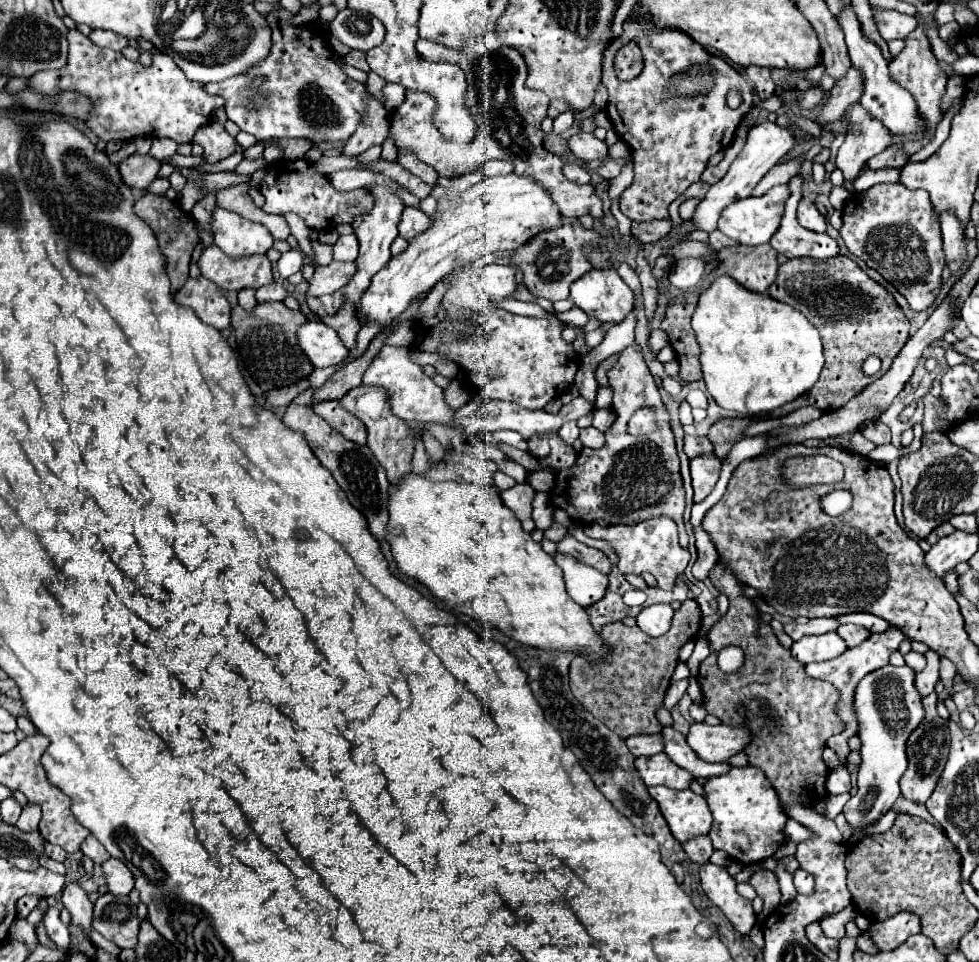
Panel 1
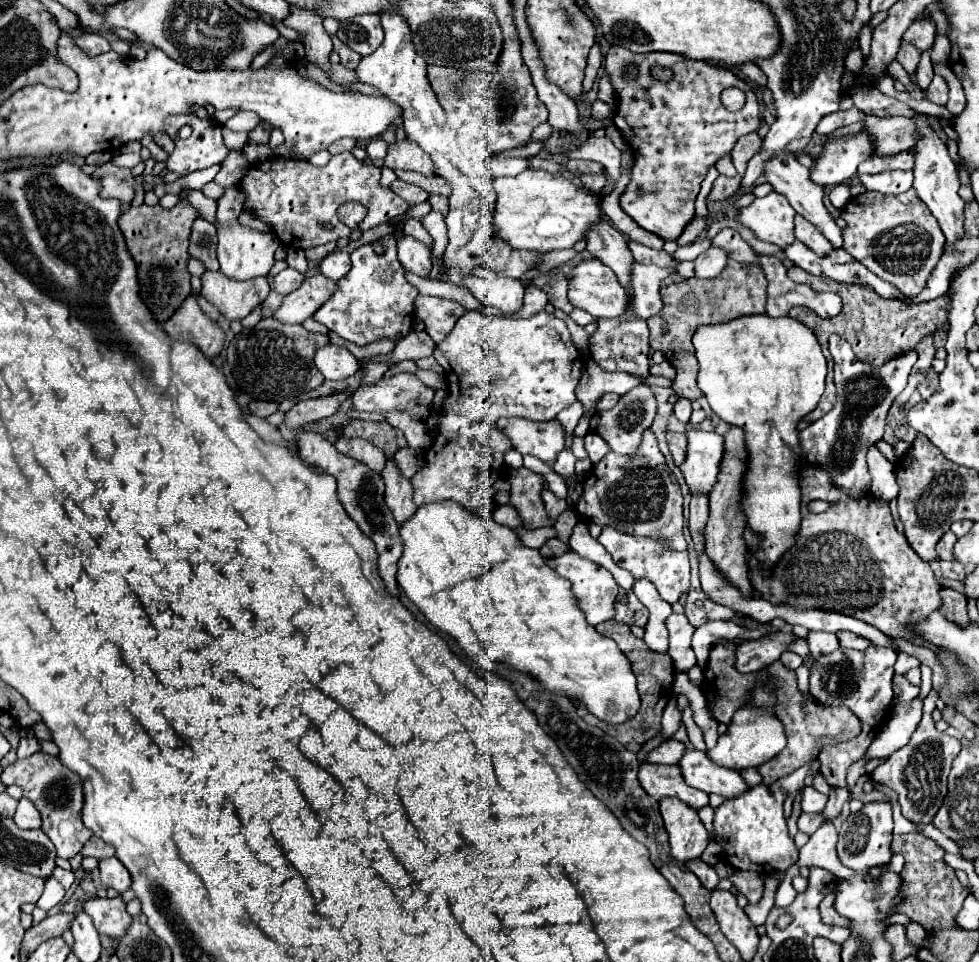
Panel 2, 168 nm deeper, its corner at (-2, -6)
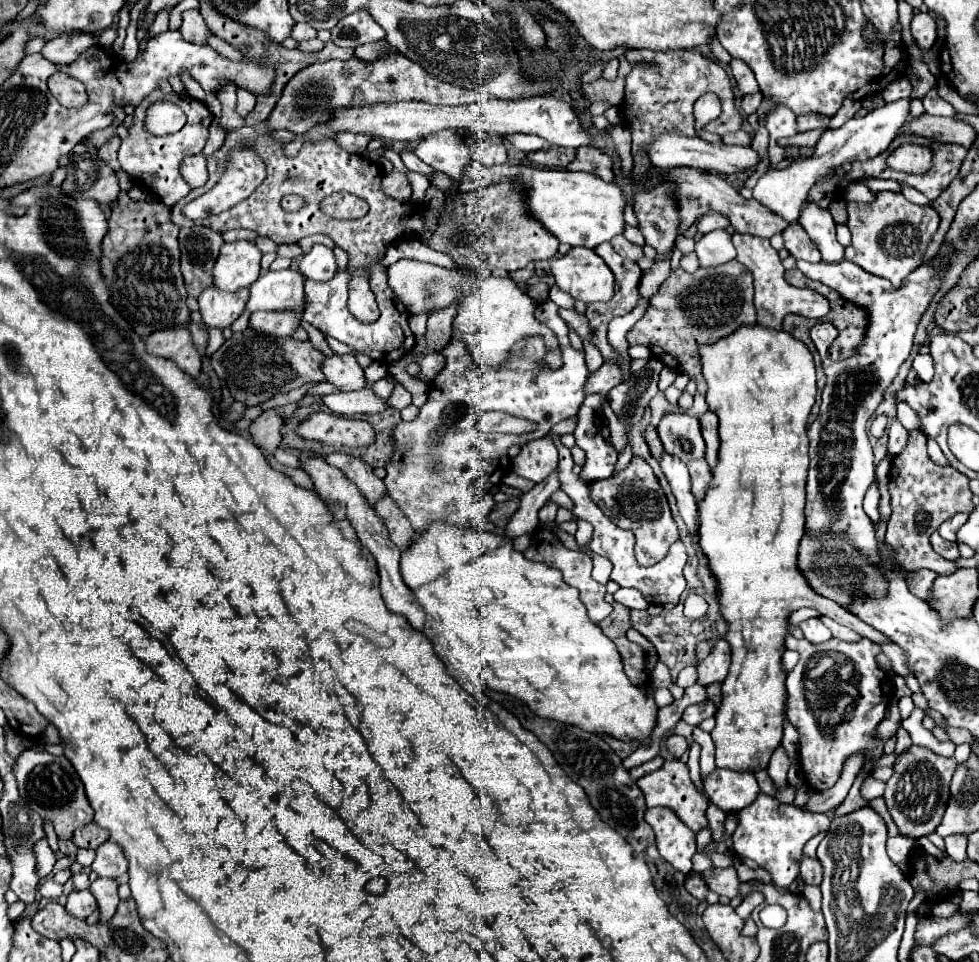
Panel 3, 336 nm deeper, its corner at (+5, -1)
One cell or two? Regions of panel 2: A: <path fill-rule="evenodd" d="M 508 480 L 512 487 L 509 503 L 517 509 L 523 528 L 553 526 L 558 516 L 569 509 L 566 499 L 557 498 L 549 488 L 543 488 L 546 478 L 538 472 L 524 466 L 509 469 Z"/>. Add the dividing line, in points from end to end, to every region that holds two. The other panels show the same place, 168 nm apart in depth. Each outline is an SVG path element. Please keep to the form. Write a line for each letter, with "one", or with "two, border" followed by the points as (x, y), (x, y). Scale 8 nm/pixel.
A: two, border (542, 487), (540, 489), (541, 500), (547, 516), (553, 522)

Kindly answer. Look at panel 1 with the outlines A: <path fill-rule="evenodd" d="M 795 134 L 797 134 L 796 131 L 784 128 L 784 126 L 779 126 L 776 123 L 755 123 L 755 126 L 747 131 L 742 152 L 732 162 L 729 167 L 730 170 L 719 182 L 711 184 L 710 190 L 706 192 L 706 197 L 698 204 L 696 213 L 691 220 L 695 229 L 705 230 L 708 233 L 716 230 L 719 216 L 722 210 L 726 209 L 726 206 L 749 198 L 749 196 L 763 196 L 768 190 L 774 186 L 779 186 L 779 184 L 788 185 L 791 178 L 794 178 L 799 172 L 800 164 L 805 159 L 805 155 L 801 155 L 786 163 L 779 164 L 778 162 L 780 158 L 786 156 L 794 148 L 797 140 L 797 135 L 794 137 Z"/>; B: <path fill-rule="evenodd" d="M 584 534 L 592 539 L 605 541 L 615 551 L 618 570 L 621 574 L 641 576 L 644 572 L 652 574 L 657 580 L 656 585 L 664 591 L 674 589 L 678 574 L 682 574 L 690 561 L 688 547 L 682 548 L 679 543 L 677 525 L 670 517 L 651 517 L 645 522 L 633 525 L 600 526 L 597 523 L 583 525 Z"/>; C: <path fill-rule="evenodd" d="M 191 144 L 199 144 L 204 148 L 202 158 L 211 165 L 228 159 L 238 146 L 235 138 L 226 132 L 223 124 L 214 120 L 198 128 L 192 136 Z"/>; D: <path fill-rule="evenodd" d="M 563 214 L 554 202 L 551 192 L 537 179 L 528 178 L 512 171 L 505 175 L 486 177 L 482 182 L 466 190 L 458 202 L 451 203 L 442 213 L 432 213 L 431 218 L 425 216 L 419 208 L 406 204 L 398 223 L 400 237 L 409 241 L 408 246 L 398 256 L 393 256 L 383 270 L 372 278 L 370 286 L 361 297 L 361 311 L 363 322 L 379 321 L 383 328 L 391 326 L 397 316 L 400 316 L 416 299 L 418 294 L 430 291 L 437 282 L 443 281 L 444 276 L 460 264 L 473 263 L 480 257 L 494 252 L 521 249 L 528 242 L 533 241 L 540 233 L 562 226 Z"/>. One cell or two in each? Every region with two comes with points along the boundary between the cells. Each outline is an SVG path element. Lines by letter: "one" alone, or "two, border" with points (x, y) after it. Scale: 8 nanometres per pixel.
A: two, border (778, 164), (774, 165), (757, 182), (751, 190), (751, 195)
B: one
C: one
D: two, border (432, 217), (431, 225), (409, 241)

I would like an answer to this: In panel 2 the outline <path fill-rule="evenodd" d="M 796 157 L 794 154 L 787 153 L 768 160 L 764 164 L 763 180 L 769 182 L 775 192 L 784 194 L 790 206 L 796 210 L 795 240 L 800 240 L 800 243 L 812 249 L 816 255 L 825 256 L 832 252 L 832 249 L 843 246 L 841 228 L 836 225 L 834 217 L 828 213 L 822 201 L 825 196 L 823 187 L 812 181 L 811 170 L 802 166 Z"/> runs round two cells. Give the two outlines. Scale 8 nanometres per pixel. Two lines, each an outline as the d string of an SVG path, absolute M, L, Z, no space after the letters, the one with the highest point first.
M787 153L768 160L764 164L763 180L769 182L775 192L784 194L797 214L800 214L809 223L818 227L824 233L825 239L832 243L833 249L841 248L843 246L841 228L836 225L834 217L828 213L828 209L822 201L825 196L824 189L821 184L816 184L816 182L812 181L811 170L802 166L796 160L796 157L794 154Z
M796 213L795 217L795 240L800 240L800 243L812 249L813 252L816 252L816 255L825 256L832 252L832 243L825 239L824 233L818 227L809 223L800 214Z

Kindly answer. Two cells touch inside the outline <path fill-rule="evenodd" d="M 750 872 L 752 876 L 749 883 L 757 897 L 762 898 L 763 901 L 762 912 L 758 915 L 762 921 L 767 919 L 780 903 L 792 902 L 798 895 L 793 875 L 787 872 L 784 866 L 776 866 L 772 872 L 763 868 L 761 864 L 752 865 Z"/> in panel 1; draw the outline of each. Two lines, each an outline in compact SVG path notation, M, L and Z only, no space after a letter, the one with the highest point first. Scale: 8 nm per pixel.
M761 864L752 865L750 872L752 876L750 876L749 883L754 888L757 897L762 898L763 901L762 912L758 915L758 918L763 921L780 906L781 892L778 877L774 871L766 870Z
M776 866L774 874L778 877L779 888L781 892L781 903L792 902L798 895L793 881L793 875L787 872L784 866Z

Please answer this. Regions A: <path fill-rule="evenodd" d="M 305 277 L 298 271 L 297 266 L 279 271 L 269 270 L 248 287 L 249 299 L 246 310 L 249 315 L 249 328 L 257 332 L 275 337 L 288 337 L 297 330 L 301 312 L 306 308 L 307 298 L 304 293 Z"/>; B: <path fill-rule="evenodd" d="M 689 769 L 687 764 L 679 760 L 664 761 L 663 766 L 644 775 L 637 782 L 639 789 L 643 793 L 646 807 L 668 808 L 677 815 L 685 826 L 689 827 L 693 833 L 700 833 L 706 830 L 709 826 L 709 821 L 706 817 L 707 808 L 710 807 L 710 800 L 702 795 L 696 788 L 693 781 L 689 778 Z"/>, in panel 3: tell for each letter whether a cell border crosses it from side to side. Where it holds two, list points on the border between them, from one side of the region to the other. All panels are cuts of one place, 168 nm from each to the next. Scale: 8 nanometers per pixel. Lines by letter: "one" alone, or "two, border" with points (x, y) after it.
A: two, border (301, 311), (297, 309), (286, 311), (259, 310), (251, 313)
B: one

